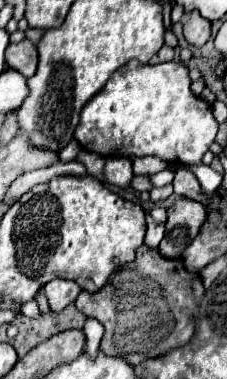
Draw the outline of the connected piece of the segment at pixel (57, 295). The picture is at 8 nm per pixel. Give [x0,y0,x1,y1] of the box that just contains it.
[44,278,82,312]

